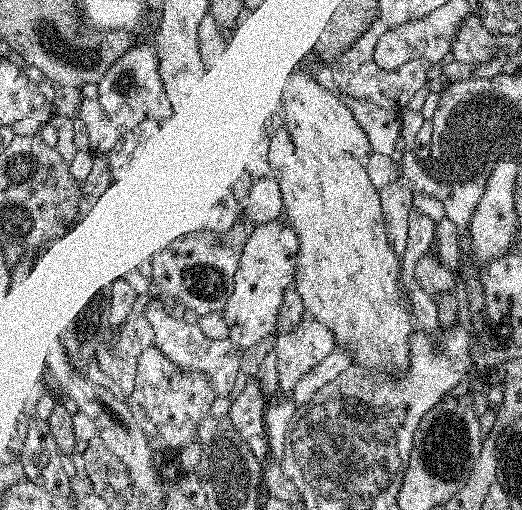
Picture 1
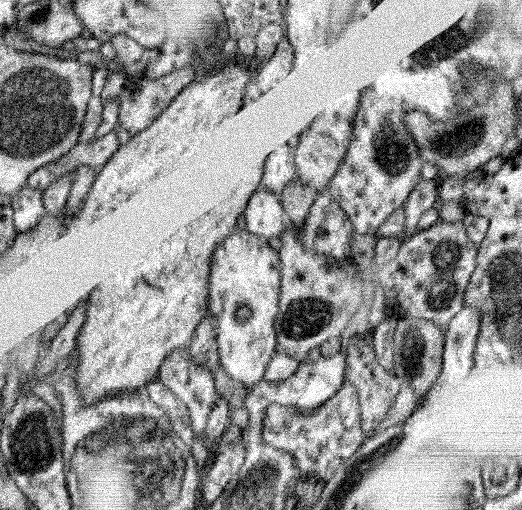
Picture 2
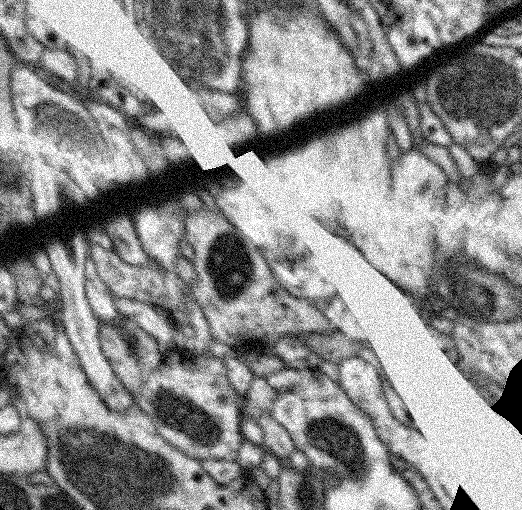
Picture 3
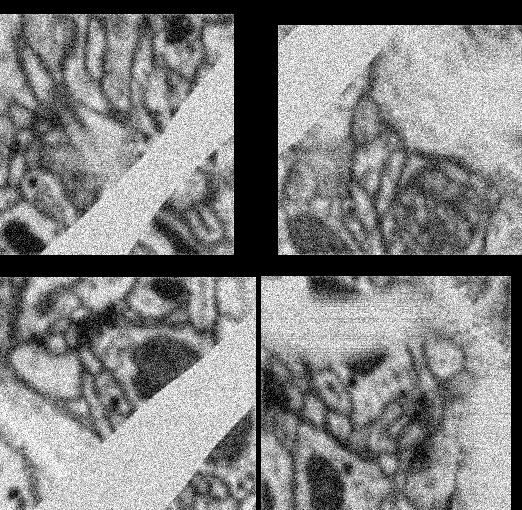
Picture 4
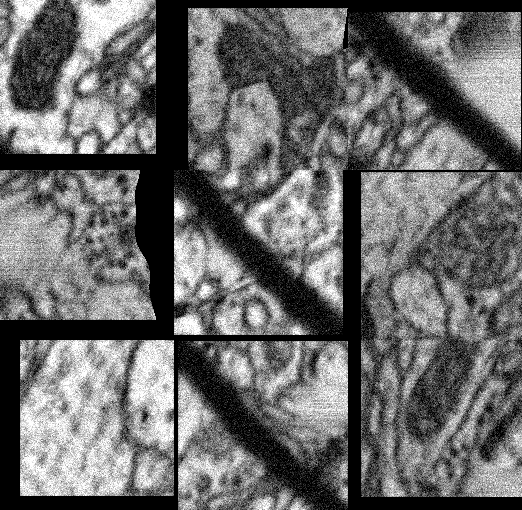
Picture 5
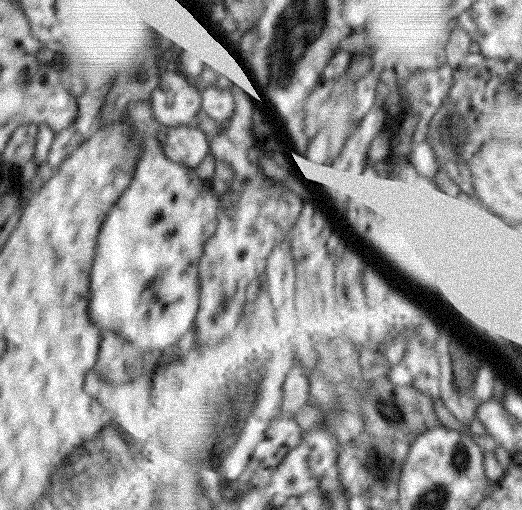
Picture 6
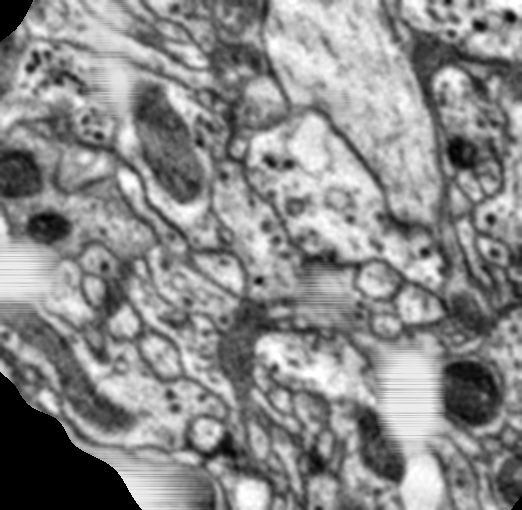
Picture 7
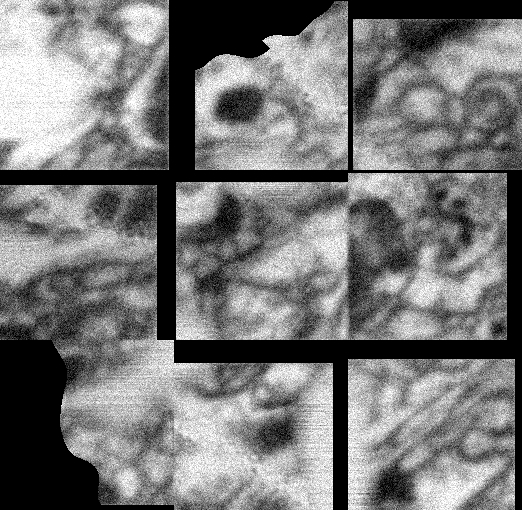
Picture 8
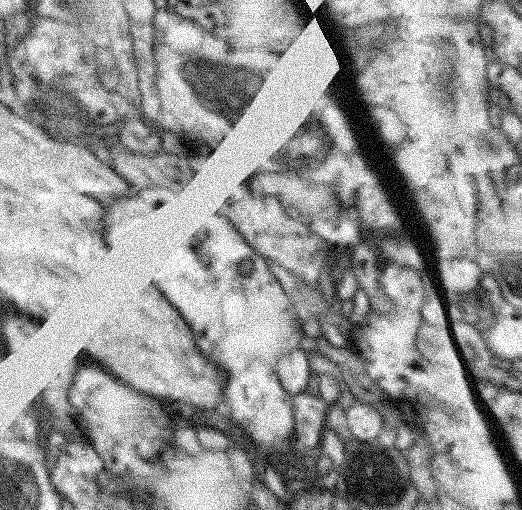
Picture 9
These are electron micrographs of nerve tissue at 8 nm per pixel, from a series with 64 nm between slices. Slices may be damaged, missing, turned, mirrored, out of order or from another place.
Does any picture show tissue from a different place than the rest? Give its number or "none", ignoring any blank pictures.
8

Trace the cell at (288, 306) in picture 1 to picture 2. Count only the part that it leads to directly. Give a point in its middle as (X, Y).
(204, 348)

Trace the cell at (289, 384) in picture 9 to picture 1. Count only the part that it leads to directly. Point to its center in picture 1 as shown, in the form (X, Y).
(264, 203)

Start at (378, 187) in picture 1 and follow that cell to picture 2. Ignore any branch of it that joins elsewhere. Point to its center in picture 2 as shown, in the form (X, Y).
(96, 154)

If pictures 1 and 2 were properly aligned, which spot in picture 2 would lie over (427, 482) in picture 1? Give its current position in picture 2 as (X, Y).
(44, 480)

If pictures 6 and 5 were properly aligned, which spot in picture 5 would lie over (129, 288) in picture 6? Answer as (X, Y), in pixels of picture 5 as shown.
(158, 415)

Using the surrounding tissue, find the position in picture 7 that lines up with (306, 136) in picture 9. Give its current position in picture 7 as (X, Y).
(175, 176)

